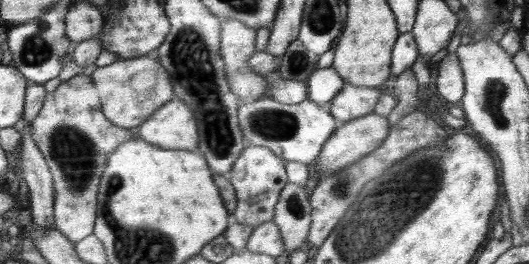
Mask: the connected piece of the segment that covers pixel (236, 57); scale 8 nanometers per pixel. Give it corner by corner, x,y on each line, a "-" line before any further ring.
238,19
222,20
221,54
224,56
233,93
243,100
258,100
269,88
266,78
249,64
250,57
255,53
256,34
256,29
245,26

